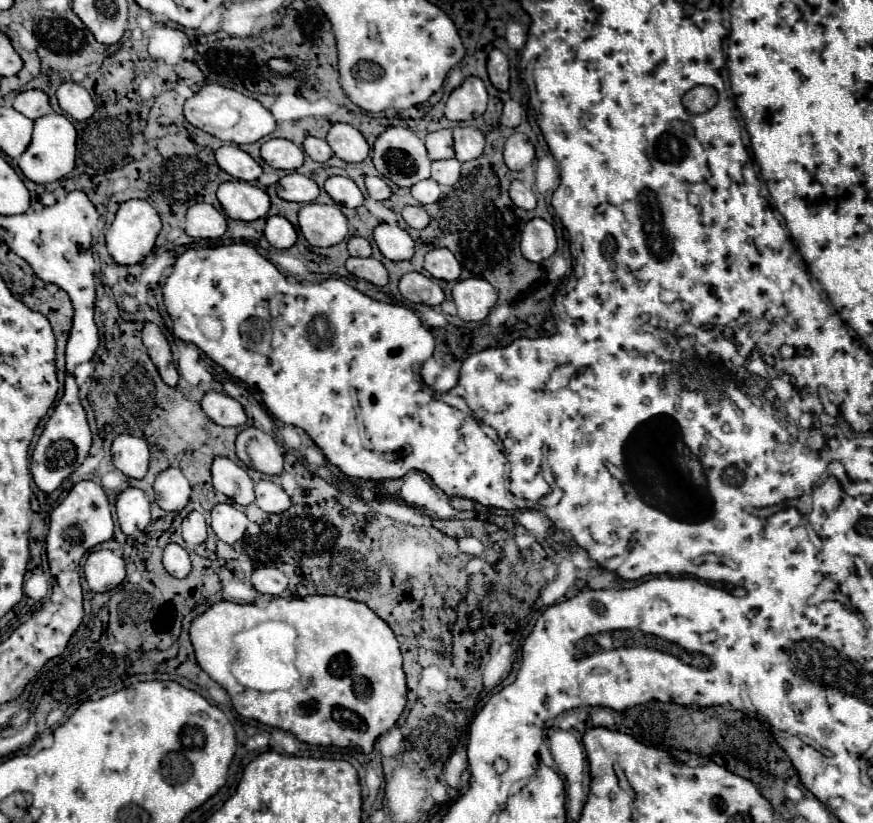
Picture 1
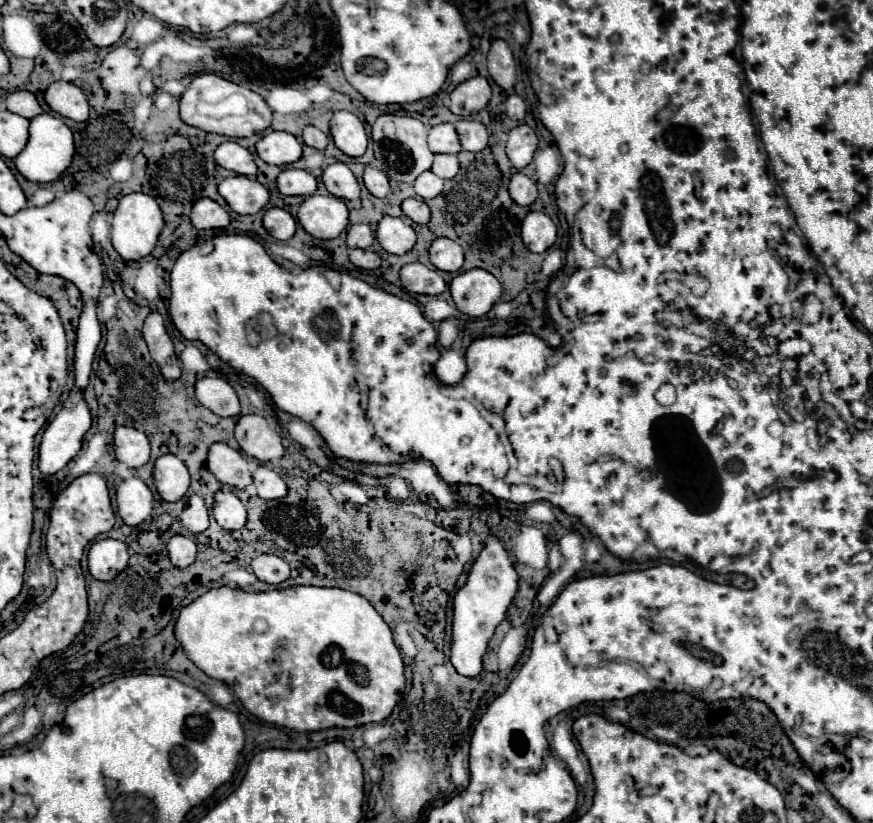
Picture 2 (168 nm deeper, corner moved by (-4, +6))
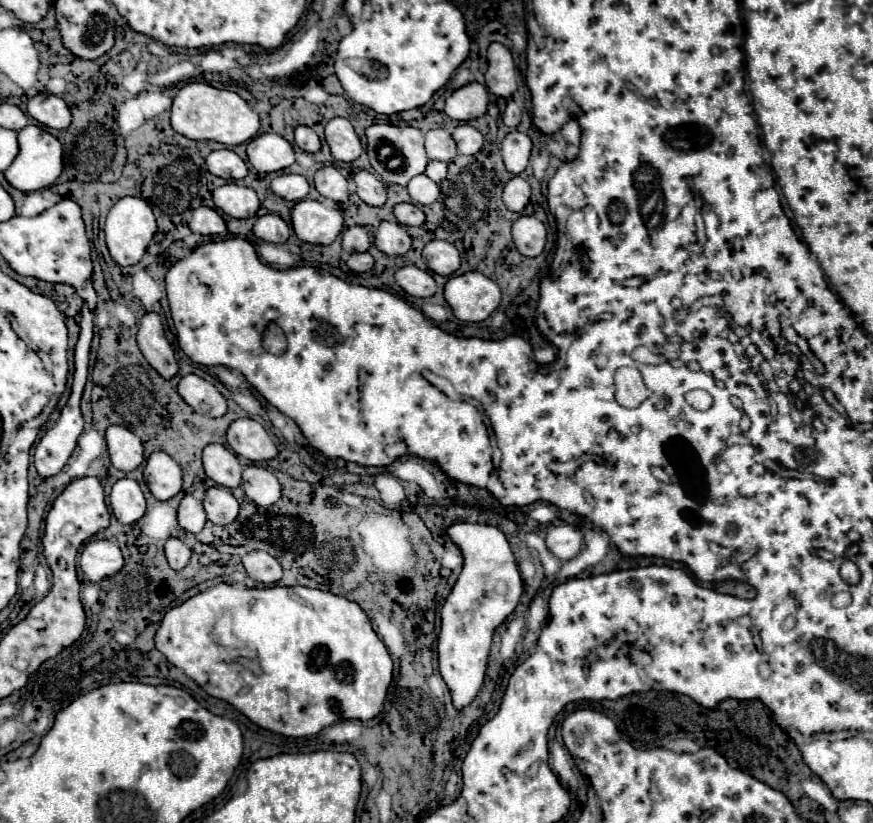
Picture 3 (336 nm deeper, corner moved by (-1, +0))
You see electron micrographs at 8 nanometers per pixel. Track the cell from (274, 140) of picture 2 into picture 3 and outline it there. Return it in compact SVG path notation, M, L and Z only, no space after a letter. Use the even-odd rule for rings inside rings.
M262 133L250 139L246 147L246 155L252 167L260 173L282 171L296 161L292 145L276 133Z

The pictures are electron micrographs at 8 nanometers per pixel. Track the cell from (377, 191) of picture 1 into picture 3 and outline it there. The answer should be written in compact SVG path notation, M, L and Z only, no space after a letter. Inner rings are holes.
M358 171L354 175L356 181L356 193L358 197L372 207L382 207L386 203L386 185L382 183L382 179L370 171Z

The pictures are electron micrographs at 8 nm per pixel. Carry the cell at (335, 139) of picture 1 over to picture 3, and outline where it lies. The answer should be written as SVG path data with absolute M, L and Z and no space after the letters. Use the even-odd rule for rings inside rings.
M342 117L330 119L326 125L326 141L332 149L334 159L338 161L350 163L350 161L356 161L362 153L362 143L348 119L342 119Z

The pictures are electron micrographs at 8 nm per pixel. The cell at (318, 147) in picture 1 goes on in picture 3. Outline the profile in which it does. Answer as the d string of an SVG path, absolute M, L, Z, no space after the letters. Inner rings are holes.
M296 127L296 131L294 131L294 141L296 141L296 145L300 147L300 149L304 149L304 151L308 151L308 153L316 153L316 151L320 151L320 139L318 139L318 135L310 129L310 127Z

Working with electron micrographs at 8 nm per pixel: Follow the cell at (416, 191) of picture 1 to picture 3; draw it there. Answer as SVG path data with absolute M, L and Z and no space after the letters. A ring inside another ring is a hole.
M416 175L410 179L410 183L406 185L412 203L416 205L430 205L438 199L440 195L440 187L438 183L434 183L432 179L428 179L426 175Z

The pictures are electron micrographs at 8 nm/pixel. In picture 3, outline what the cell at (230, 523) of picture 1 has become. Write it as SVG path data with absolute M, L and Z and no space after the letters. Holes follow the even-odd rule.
M210 487L204 495L204 511L216 525L230 525L238 517L238 501L226 487Z

